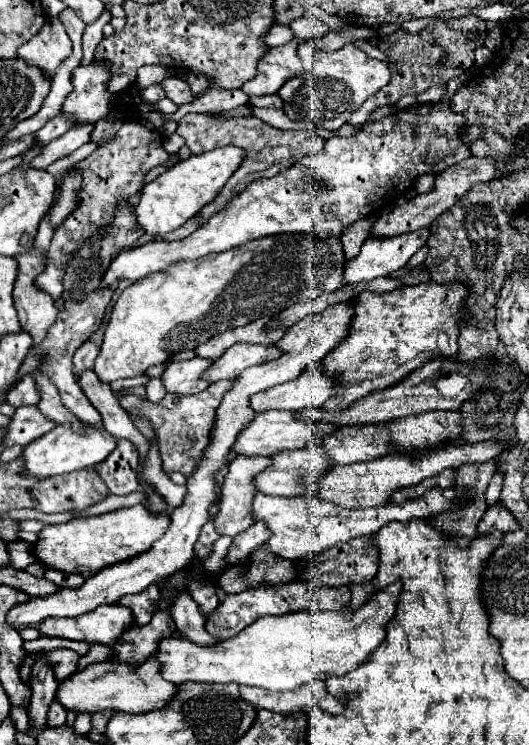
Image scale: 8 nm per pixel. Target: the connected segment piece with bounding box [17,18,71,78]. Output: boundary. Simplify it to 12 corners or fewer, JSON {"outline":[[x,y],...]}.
{"outline":[[59,18],[17,50],[23,60],[53,78],[71,54],[71,42]]}

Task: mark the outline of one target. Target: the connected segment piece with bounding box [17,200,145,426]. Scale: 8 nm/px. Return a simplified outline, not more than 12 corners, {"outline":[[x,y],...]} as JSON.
{"outline":[[125,200],[65,270],[63,310],[17,382],[45,370],[81,422],[103,426],[73,374],[99,330],[113,290],[101,270],[145,230]]}

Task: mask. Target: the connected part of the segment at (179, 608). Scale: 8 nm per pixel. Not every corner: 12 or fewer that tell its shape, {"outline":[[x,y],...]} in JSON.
{"outline":[[189,592],[169,602],[177,632],[197,646],[221,642],[205,630],[205,616]]}

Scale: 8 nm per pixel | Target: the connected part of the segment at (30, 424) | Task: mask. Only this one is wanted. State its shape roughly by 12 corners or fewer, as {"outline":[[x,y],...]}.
{"outline":[[21,406],[3,444],[27,446],[53,430],[37,406]]}

